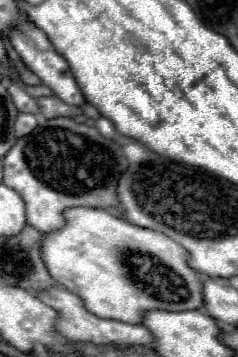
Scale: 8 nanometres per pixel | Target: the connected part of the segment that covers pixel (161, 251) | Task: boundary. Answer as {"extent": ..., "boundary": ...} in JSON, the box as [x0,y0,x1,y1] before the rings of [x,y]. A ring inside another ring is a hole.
{"extent":[42,207,202,325],"boundary":[[[74,207],[66,213],[66,225],[60,231],[46,233],[42,239],[42,259],[50,275],[68,291],[82,297],[86,309],[102,319],[118,319],[124,323],[140,325],[148,311],[188,311],[202,309],[202,277],[188,265],[188,251],[164,233],[138,227],[126,219],[114,217],[104,209]]]}

